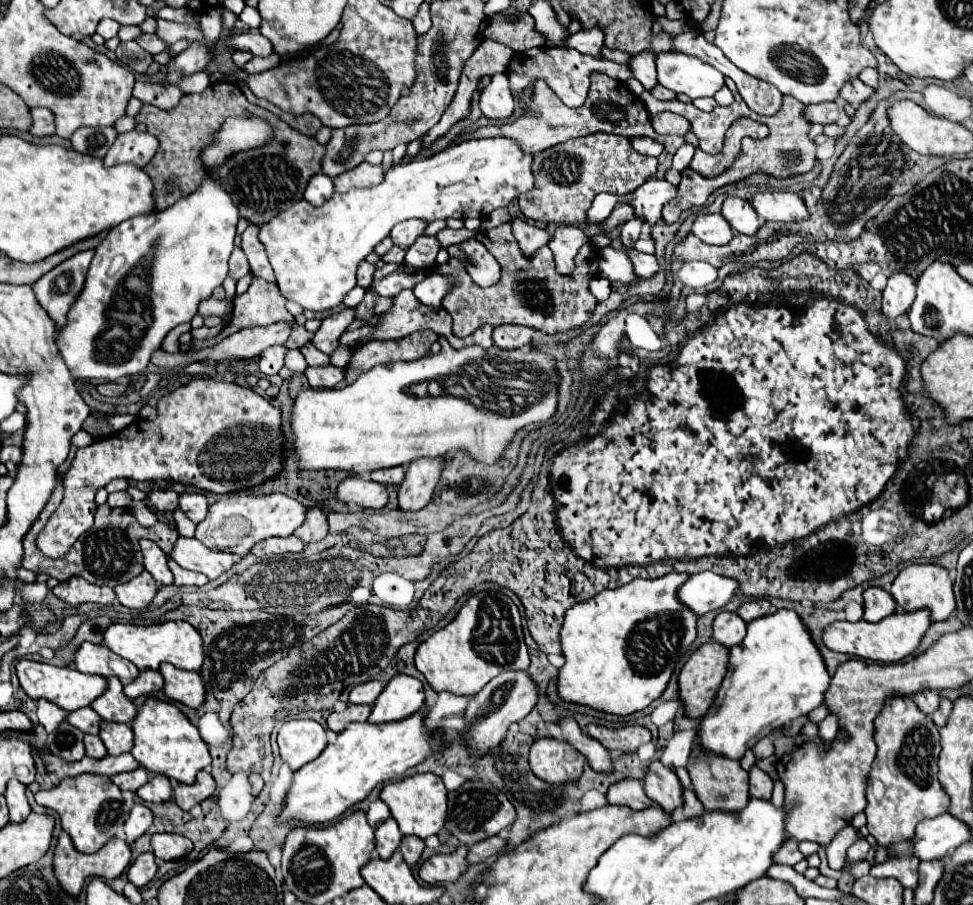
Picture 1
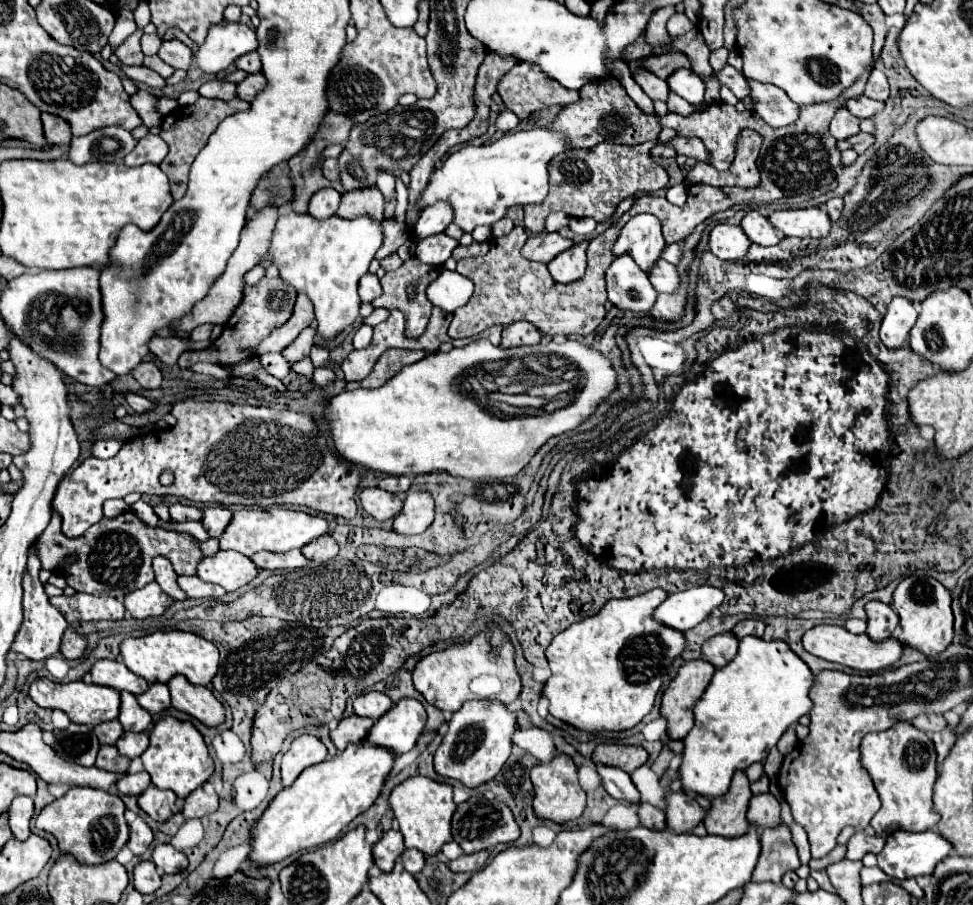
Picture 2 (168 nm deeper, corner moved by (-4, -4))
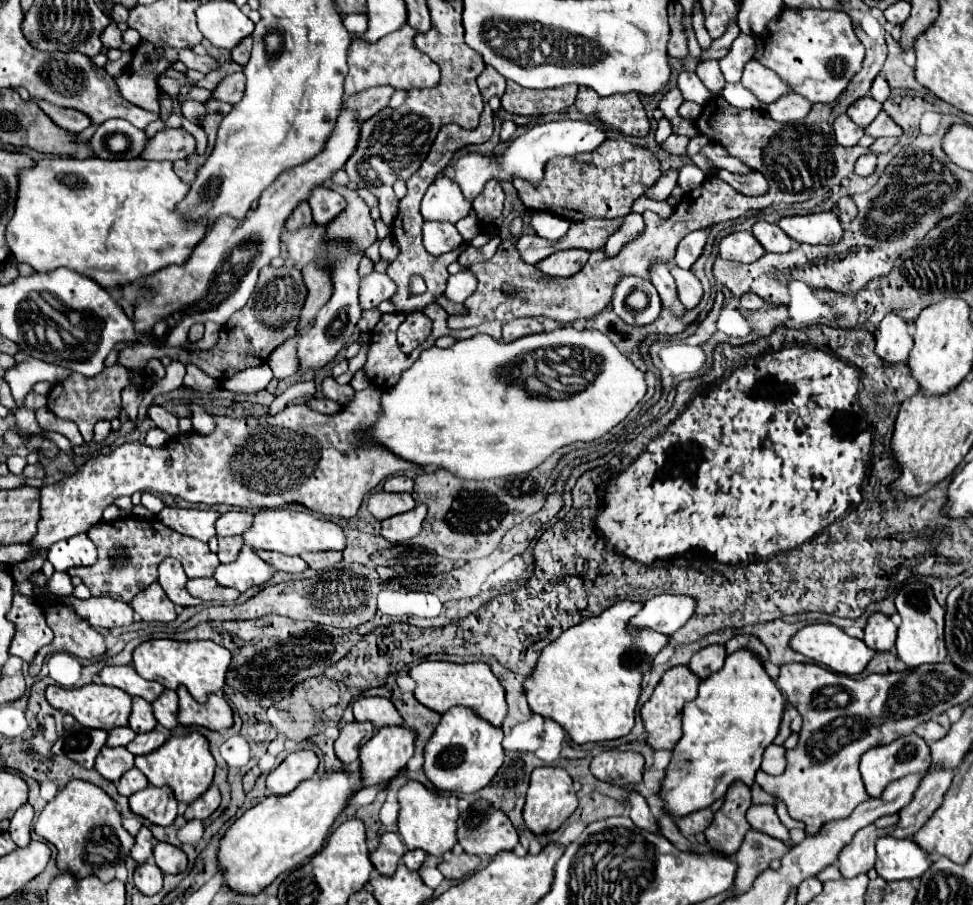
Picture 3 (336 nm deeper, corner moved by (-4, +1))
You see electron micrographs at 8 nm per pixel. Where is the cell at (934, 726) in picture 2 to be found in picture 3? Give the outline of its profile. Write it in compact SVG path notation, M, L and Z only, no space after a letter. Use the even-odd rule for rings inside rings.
M924 721L924 723L918 725L914 731L916 731L922 739L926 739L928 743L938 741L938 739L942 739L942 737L946 735L946 729L944 729L940 723L936 723L936 721Z

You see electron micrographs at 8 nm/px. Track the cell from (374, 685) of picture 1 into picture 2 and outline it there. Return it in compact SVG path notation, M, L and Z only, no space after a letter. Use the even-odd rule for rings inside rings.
M366 692L354 700L354 714L378 720L392 708L392 700L382 692Z

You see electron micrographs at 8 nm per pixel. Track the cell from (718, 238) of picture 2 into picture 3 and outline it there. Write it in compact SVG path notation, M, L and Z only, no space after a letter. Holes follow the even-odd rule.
M734 231L734 233L720 239L718 255L722 259L730 259L730 261L752 263L764 255L764 247L754 239L752 233Z

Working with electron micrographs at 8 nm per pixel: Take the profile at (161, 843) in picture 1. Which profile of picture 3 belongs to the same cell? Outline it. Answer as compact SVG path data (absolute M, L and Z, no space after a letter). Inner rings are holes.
M164 841L156 843L154 861L162 869L162 873L182 873L188 867L186 853L180 847L174 847Z

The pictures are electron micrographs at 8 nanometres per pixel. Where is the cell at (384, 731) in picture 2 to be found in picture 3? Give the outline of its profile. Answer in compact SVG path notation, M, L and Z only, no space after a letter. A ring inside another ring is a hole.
M406 725L382 727L360 749L364 787L388 783L414 755L416 731Z

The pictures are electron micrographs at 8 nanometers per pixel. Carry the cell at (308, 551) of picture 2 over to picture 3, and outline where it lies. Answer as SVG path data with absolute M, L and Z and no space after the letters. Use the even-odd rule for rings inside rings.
M318 551L318 553L302 553L300 557L312 569L330 569L342 559L342 553L340 551Z

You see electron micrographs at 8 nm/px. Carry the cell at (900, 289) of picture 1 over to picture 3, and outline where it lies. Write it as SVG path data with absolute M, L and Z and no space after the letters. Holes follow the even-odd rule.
M888 313L878 325L874 337L876 337L876 353L888 365L908 361L908 353L912 349L912 335L908 333L908 323L900 315Z

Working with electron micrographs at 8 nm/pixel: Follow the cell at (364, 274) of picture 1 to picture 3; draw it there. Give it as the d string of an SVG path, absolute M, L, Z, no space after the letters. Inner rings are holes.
M372 271L360 279L360 305L362 309L374 309L380 301L390 299L396 293L396 285L388 275Z

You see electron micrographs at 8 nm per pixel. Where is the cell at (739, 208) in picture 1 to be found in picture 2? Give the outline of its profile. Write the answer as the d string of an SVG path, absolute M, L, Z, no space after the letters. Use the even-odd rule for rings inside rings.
M758 210L746 212L746 216L744 216L744 220L742 220L740 226L742 226L742 230L746 232L746 236L754 244L760 244L760 246L776 246L782 240L782 234Z

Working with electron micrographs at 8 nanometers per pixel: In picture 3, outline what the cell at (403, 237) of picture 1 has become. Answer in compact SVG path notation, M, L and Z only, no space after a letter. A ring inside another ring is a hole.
M438 177L426 191L422 199L422 217L424 221L448 221L456 223L472 211L472 205L464 201L460 187L452 185L448 177Z

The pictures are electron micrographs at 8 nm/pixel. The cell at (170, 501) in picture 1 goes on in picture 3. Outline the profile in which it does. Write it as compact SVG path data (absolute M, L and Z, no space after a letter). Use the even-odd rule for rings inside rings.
M164 507L158 513L158 519L168 525L170 529L182 533L182 535L190 535L196 537L200 541L208 541L212 535L216 535L214 531L214 521L218 517L218 511L212 509L182 509L182 507Z

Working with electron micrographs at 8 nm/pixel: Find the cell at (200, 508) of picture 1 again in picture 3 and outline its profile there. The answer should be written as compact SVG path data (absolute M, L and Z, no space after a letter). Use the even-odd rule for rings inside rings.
M228 511L220 513L216 521L216 535L226 537L226 535L240 535L248 525L252 523L252 513L248 511Z

